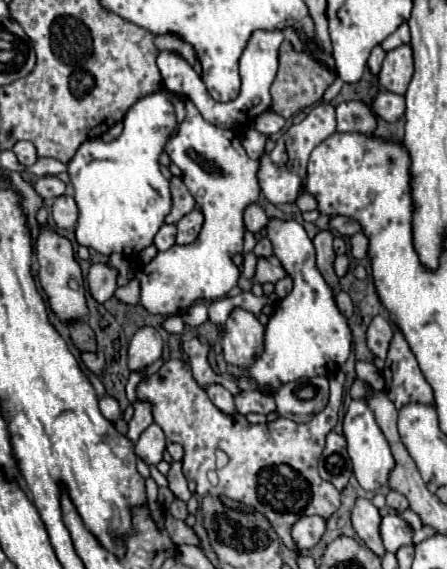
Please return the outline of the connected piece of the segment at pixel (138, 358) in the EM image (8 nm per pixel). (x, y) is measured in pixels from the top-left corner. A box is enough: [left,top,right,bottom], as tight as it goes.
[128,327,162,369]

